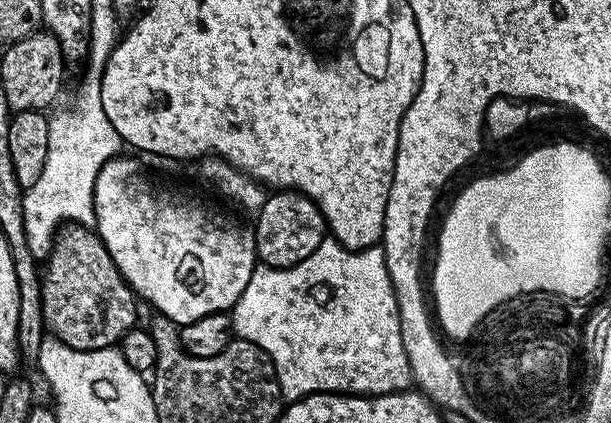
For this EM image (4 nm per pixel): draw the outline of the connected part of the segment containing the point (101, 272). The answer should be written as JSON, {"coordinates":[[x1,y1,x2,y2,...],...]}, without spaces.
{"coordinates":[[68,222,66,225,60,226,45,262,47,262,47,267,45,263,41,271,43,325,54,338,73,349,96,351,116,346,123,338,123,334,136,326,137,296,121,277,113,257,109,257,98,234,95,234,88,226,82,226,76,222]]}

